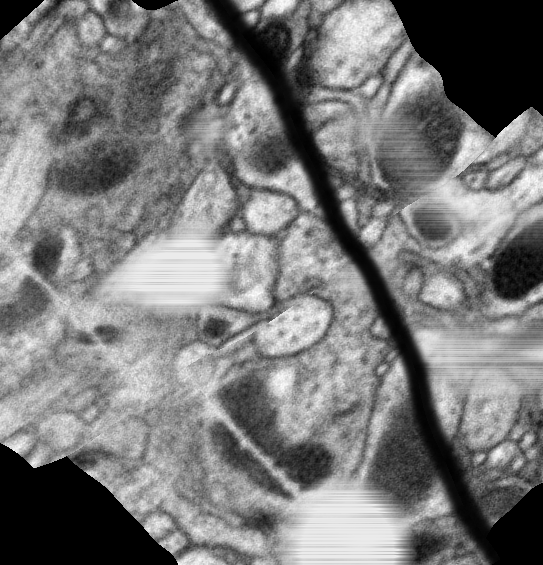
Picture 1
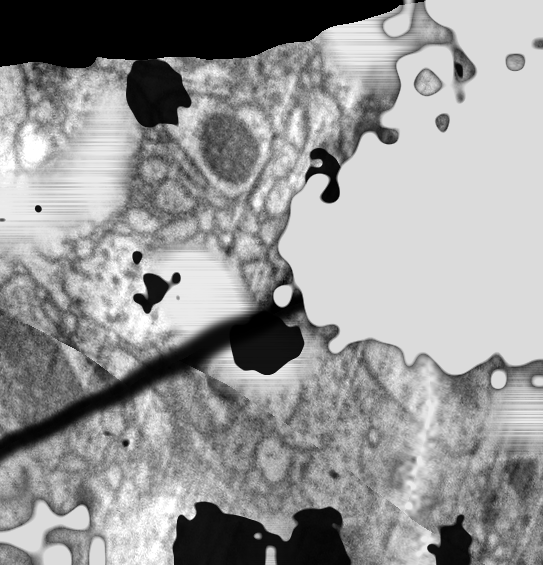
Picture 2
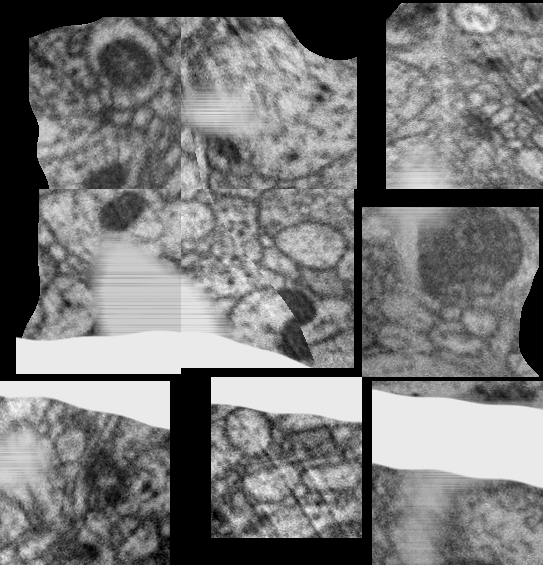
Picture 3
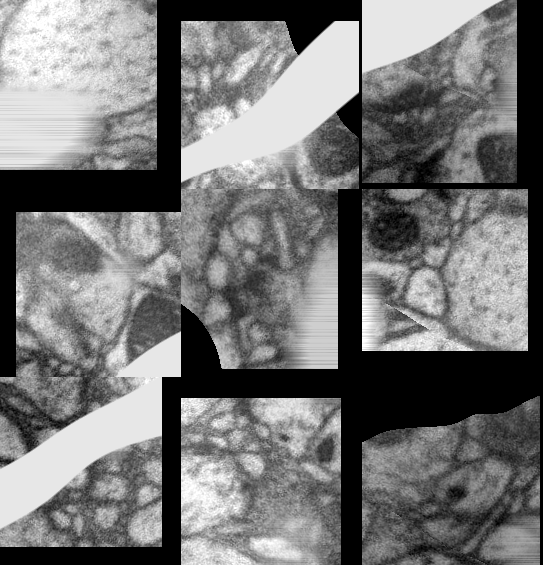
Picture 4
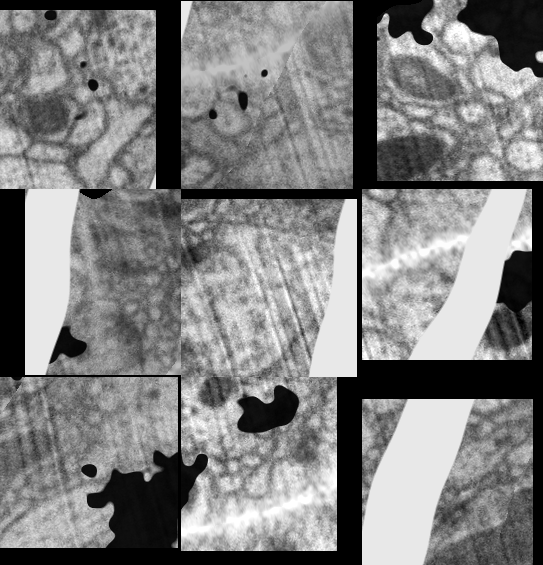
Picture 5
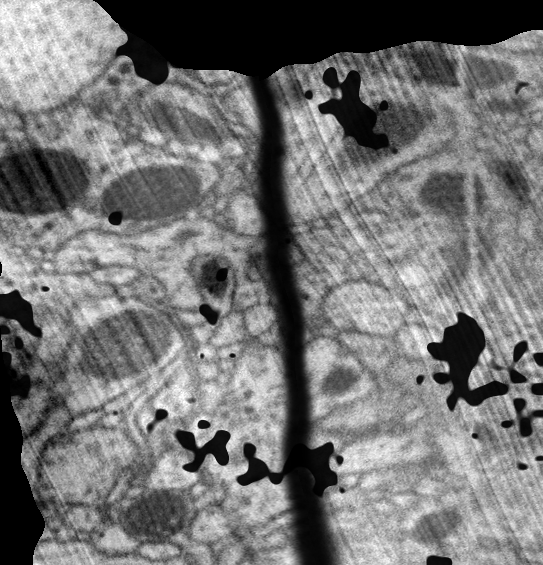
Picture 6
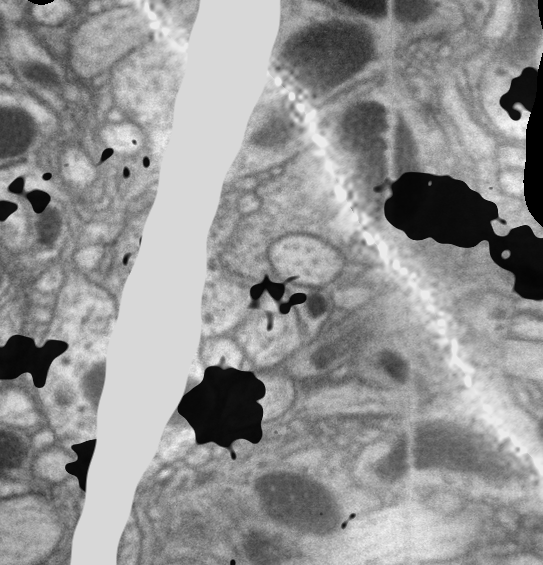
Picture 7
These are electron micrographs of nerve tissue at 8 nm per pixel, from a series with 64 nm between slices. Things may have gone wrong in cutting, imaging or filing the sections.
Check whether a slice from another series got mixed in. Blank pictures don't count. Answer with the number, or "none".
4

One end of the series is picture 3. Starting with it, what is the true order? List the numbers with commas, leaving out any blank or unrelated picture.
3, 5, 2, 6, 1, 7

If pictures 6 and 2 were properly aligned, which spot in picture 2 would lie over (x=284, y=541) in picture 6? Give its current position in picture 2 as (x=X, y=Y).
(x=33, y=295)

